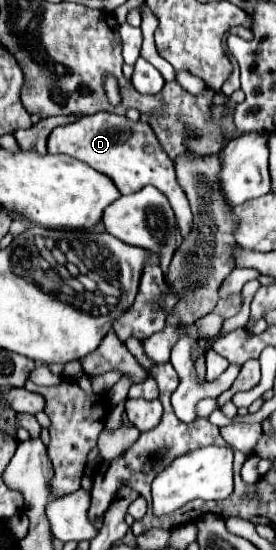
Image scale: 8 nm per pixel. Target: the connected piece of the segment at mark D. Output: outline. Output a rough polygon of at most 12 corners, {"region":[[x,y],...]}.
{"region":[[99,111],[51,131],[49,153],[111,177],[157,187],[191,231],[173,161],[147,123]]}

